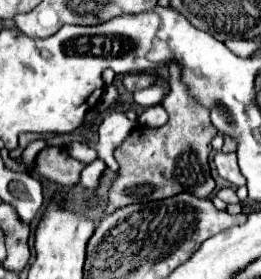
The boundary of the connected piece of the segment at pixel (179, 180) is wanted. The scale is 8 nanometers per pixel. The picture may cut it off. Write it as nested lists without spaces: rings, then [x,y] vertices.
[[[176,62],[169,65],[170,94],[162,100],[166,112],[170,112],[170,120],[160,128],[136,126],[114,152],[120,170],[108,190],[106,214],[128,204],[164,200],[180,192],[190,192],[198,198],[210,198],[214,194],[216,182],[210,174],[208,154],[212,150],[210,140],[216,136],[216,130],[212,130],[212,124],[208,122],[208,110],[196,106],[196,102],[188,98],[188,90],[180,86],[179,68]]]

